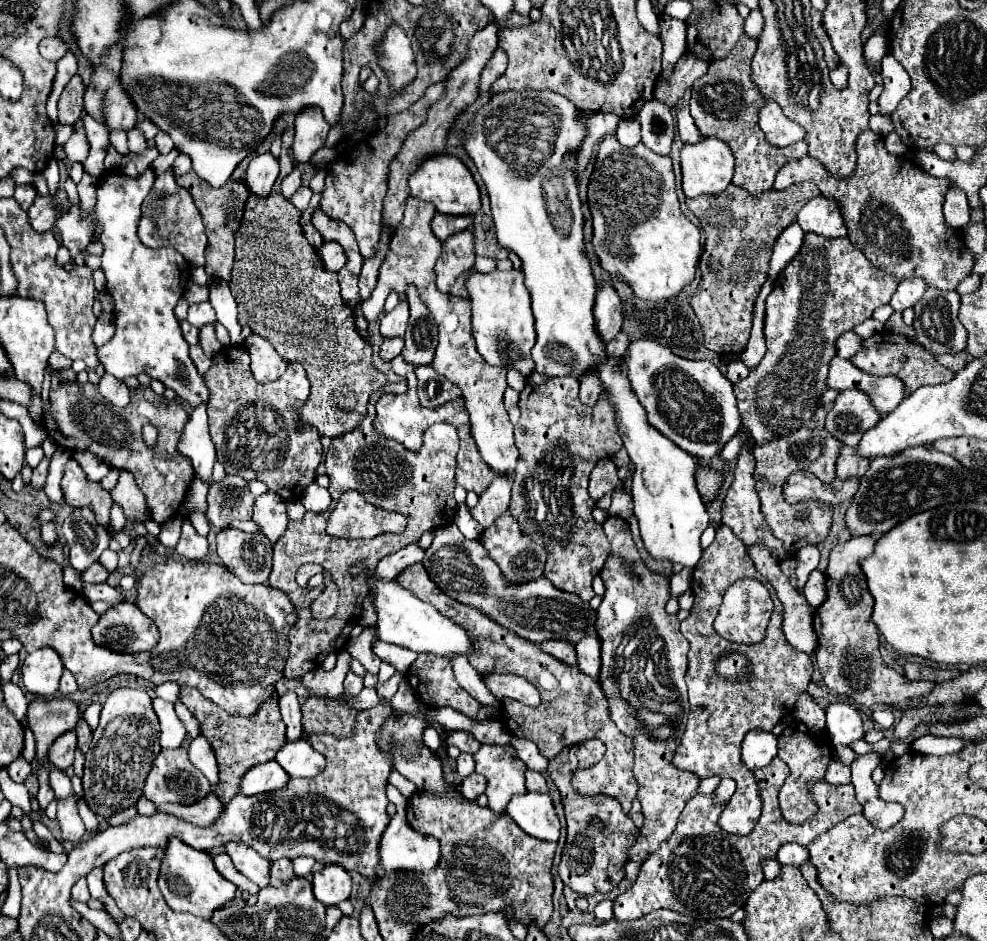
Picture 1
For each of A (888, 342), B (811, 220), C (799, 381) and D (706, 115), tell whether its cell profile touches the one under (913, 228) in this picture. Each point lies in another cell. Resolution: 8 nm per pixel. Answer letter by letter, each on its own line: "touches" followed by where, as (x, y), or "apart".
A: apart
B: touches (839, 211)
C: touches (869, 260)
D: touches (784, 164)

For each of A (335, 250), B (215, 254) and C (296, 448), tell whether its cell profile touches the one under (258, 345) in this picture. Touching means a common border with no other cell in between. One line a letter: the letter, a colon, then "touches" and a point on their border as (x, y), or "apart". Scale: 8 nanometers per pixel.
A: apart
B: apart
C: touches (251, 371)

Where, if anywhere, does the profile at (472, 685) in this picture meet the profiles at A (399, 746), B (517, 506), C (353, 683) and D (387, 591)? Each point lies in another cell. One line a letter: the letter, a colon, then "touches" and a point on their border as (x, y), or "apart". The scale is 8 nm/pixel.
A: apart
B: apart
C: apart
D: touches (457, 655)

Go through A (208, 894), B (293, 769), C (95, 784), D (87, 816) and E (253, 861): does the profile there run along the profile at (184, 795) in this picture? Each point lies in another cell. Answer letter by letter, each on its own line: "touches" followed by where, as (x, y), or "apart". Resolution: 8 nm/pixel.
A: apart
B: apart
C: touches (148, 771)
D: apart
E: apart

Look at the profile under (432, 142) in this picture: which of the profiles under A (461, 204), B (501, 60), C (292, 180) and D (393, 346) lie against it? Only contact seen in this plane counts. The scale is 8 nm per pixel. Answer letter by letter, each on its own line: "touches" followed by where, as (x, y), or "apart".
A: touches (417, 169)
B: touches (484, 66)
C: apart
D: apart

